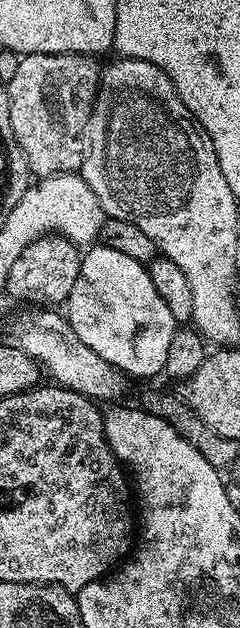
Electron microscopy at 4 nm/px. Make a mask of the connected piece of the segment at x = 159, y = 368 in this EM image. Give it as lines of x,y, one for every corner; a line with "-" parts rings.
94,243
81,257
81,269
63,312
80,341
118,373
126,377
160,377
164,373
171,334
179,325
167,310
167,302
159,298
159,290
155,290
155,282
151,282
149,269
142,261
111,250
106,244

